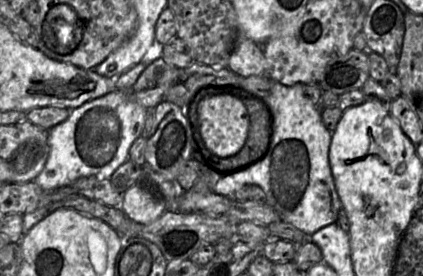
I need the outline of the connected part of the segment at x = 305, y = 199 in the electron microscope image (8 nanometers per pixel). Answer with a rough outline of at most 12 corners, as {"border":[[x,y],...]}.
{"border":[[273,81],[266,157],[216,177],[229,197],[258,185],[307,235],[336,223],[332,133],[303,94]]}

